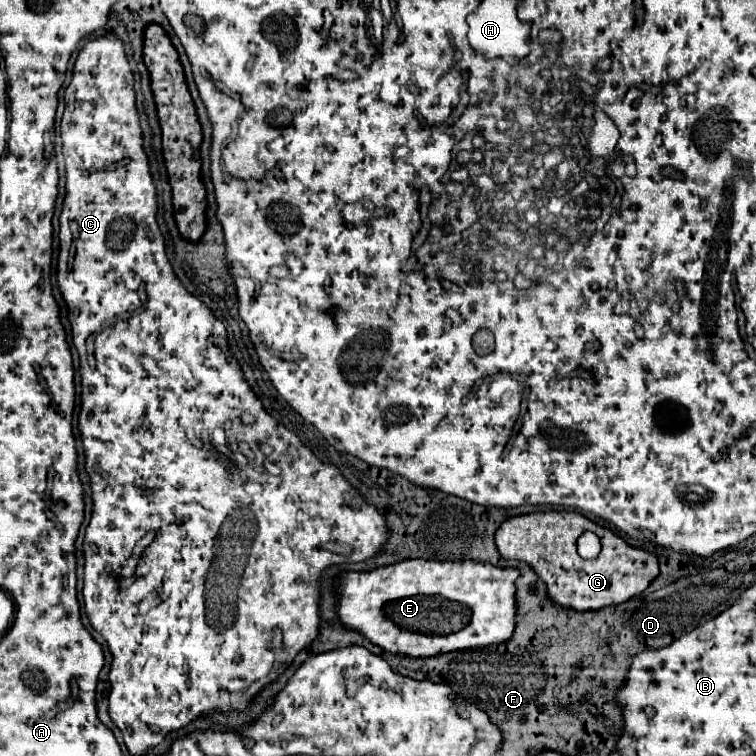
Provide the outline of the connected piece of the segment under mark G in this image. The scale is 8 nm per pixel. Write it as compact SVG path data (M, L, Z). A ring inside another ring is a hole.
M544 511L510 517L496 531L496 547L504 559L528 563L534 573L542 577L550 599L556 605L576 611L594 611L606 605L624 603L630 597L640 595L658 575L656 555L630 547L608 527L572 511ZM584 529L594 531L602 539L602 553L598 559L586 561L576 553L576 539Z

